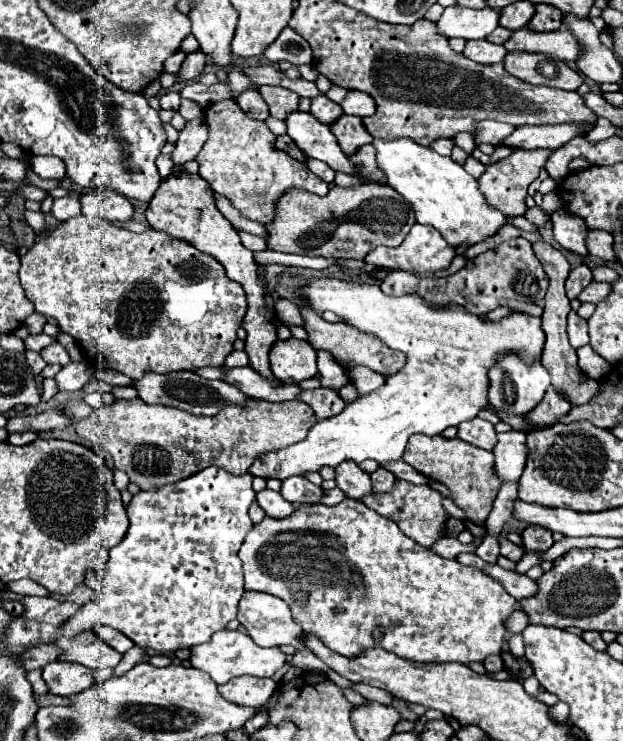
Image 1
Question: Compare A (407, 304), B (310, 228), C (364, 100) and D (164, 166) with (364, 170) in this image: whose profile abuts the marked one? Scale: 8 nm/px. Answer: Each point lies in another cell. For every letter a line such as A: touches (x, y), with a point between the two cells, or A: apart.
A: apart
B: touches (360, 185)
C: apart
D: apart

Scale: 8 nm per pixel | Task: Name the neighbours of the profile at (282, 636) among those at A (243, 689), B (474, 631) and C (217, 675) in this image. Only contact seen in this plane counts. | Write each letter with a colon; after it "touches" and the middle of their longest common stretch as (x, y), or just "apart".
A: apart
B: touches (283, 601)
C: touches (257, 643)

